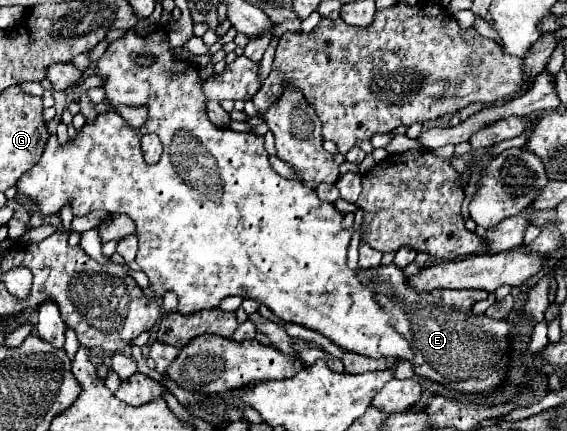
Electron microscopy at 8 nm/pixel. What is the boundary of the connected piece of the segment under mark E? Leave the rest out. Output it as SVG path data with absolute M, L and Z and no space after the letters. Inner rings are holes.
M156 29L154 33L142 37L138 35L136 31L128 31L124 37L112 41L106 49L106 53L96 61L96 69L94 69L94 75L102 77L104 79L104 93L106 93L106 101L108 105L148 105L150 113L148 113L148 121L144 125L144 129L136 131L136 129L130 129L126 125L126 121L114 111L114 107L110 107L106 113L102 115L96 115L96 121L94 123L84 123L84 127L76 133L74 139L68 139L66 143L58 143L56 141L56 135L50 133L48 137L48 143L46 143L46 149L44 149L44 155L40 159L40 163L36 163L36 167L32 167L28 173L24 173L24 177L20 181L16 181L16 189L20 195L28 197L38 209L42 215L50 217L50 215L56 215L60 213L60 209L64 205L70 205L72 207L72 213L78 217L78 215L86 215L90 211L106 211L106 213L124 213L128 215L134 225L136 225L136 233L138 233L138 241L140 241L140 249L138 249L138 255L136 255L136 263L140 265L140 269L150 277L150 287L156 295L164 295L168 289L174 289L178 293L178 311L180 313L194 313L194 311L200 311L200 309L212 309L212 307L218 307L220 301L228 295L240 295L240 297L250 297L266 307L270 307L282 321L288 321L288 323L298 323L298 325L304 325L308 329L314 329L322 335L326 335L328 339L332 339L336 345L340 345L342 349L346 351L354 351L354 353L360 353L360 355L366 355L366 357L394 357L394 359L408 359L414 363L414 371L416 375L422 375L426 379L432 379L432 381L438 381L438 383L444 383L452 389L456 389L458 393L484 393L484 391L492 391L500 385L500 381L504 379L504 373L506 373L506 367L508 367L508 331L510 331L510 325L506 321L498 321L498 319L490 319L490 317L476 317L472 315L472 303L476 301L482 301L488 297L488 291L450 291L450 289L436 289L432 293L418 293L414 289L410 289L406 285L406 277L402 273L402 269L398 268L394 263L387 266L380 265L372 271L352 271L348 269L346 265L346 249L348 249L348 243L352 239L352 233L354 229L342 229L342 221L344 221L344 213L340 213L336 209L334 203L326 203L326 201L320 201L318 195L314 193L312 187L308 187L306 183L300 183L296 179L284 179L280 177L270 161L268 161L268 151L264 149L264 137L260 135L254 135L254 133L238 133L238 131L233 131L230 128L218 128L212 125L212 121L208 119L208 113L206 113L206 103L208 101L224 101L224 100L251 100L254 93L260 89L260 79L258 79L258 65L256 63L250 63L244 55L240 55L234 63L226 65L224 73L220 75L212 75L208 79L202 79L200 77L200 71L196 67L192 67L188 61L180 61L176 59L174 55L174 49L170 47L170 41L168 41L168 33L166 29ZM138 57L152 57L154 63L144 67L138 63ZM148 131L154 131L162 145L164 145L164 153L162 153L162 159L154 165L148 165L142 157L142 149L140 149L140 137L142 133L148 133Z

